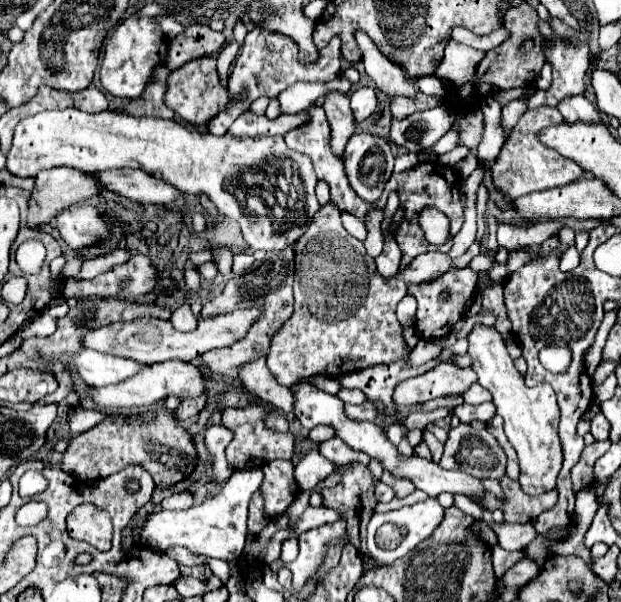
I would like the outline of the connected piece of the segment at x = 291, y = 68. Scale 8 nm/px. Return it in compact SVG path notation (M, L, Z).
M255 26L247 36L245 42L241 46L241 52L237 54L233 72L229 74L229 90L231 96L235 98L243 88L249 90L247 100L243 100L241 104L237 104L231 110L225 110L223 114L215 116L215 120L211 120L209 124L209 132L211 134L225 134L229 130L229 126L243 114L249 110L249 102L257 100L259 96L265 96L265 86L291 86L297 80L303 82L321 82L321 80L335 80L341 72L341 52L339 52L341 40L337 40L337 36L329 42L327 48L319 50L319 58L315 60L315 64L301 64L299 62L299 48L295 44L293 38L289 36L281 36L279 32L269 32L261 26Z

